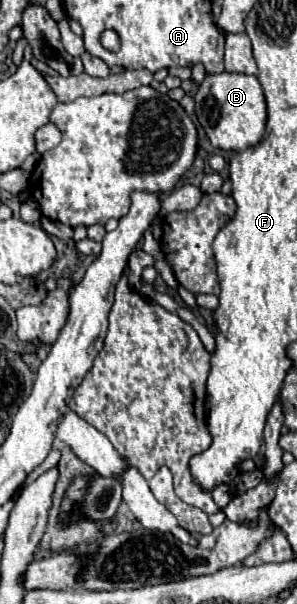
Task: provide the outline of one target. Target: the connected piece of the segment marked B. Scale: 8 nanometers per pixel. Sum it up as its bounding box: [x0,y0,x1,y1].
[194,72,266,152]

